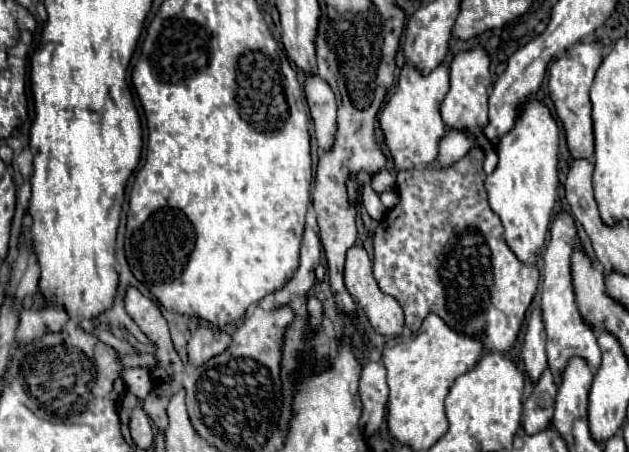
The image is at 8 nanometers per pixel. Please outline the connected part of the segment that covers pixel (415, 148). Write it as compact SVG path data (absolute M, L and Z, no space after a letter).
M410 65L402 67L398 87L380 113L380 129L384 133L384 145L390 151L396 171L412 169L420 163L434 163L438 157L438 143L446 133L440 119L440 105L448 93L448 69L438 65L430 75L420 75Z

